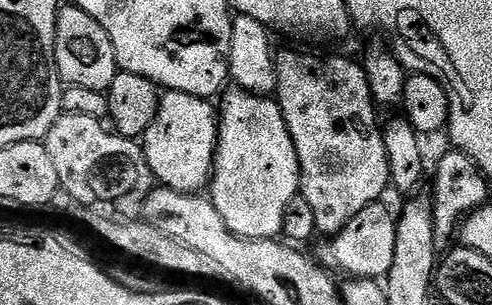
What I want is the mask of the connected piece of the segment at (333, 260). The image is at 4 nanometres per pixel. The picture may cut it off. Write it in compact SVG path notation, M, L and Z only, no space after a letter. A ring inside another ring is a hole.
M375 202L364 206L344 230L333 233L327 244L318 248L317 263L331 273L343 272L346 278L361 278L372 280L389 277L392 270L392 257L396 254L396 226L395 213L385 208L385 203Z

